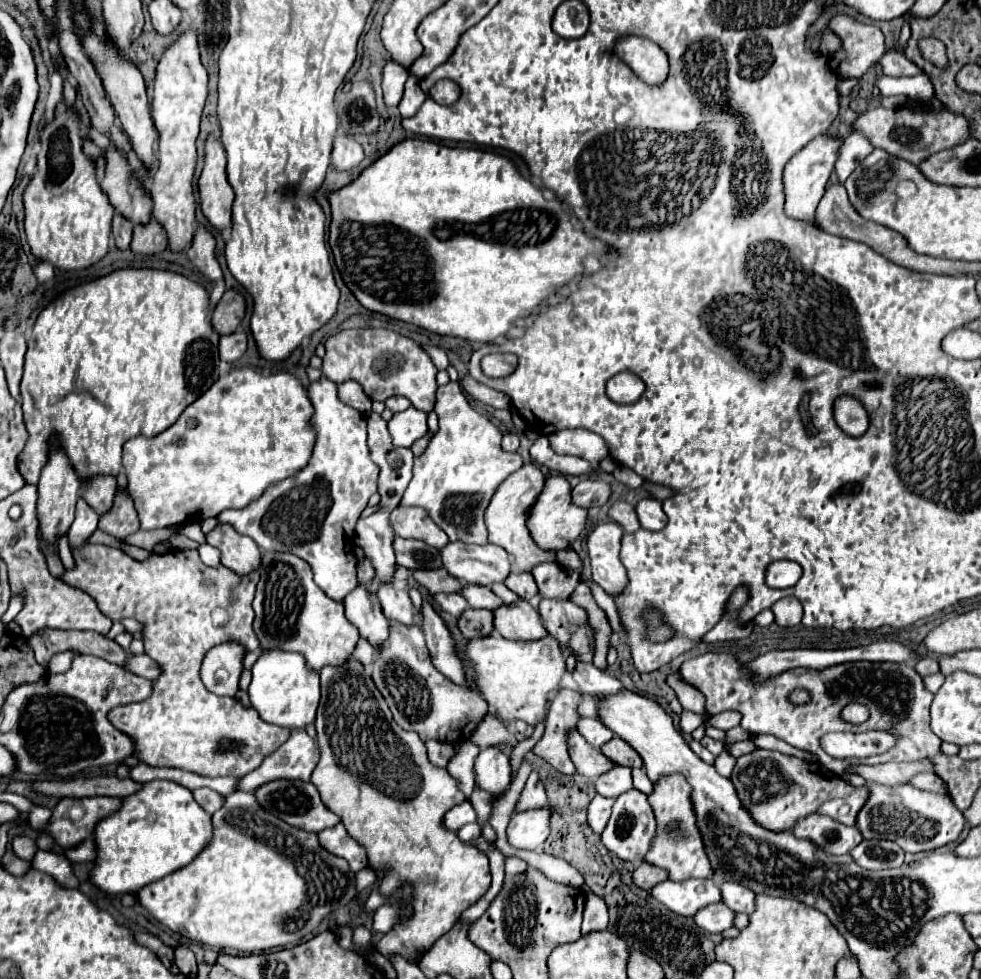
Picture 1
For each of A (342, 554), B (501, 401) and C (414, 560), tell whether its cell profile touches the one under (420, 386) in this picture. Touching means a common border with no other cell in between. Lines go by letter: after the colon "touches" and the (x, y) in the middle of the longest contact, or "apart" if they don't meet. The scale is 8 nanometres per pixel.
A: touches (329, 379)
B: apart
C: apart

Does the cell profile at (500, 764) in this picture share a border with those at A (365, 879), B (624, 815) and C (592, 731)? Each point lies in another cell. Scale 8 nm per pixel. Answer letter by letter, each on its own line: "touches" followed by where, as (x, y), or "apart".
A: apart
B: apart
C: apart

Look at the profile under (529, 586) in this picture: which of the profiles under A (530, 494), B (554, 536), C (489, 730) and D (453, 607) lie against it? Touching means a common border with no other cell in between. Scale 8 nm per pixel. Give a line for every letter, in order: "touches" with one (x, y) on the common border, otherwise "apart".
A: touches (522, 571)
B: apart
C: apart
D: apart

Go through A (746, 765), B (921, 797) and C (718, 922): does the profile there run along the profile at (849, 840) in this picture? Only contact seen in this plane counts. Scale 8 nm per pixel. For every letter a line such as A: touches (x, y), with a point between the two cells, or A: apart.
A: touches (827, 816)
B: touches (860, 831)
C: apart

